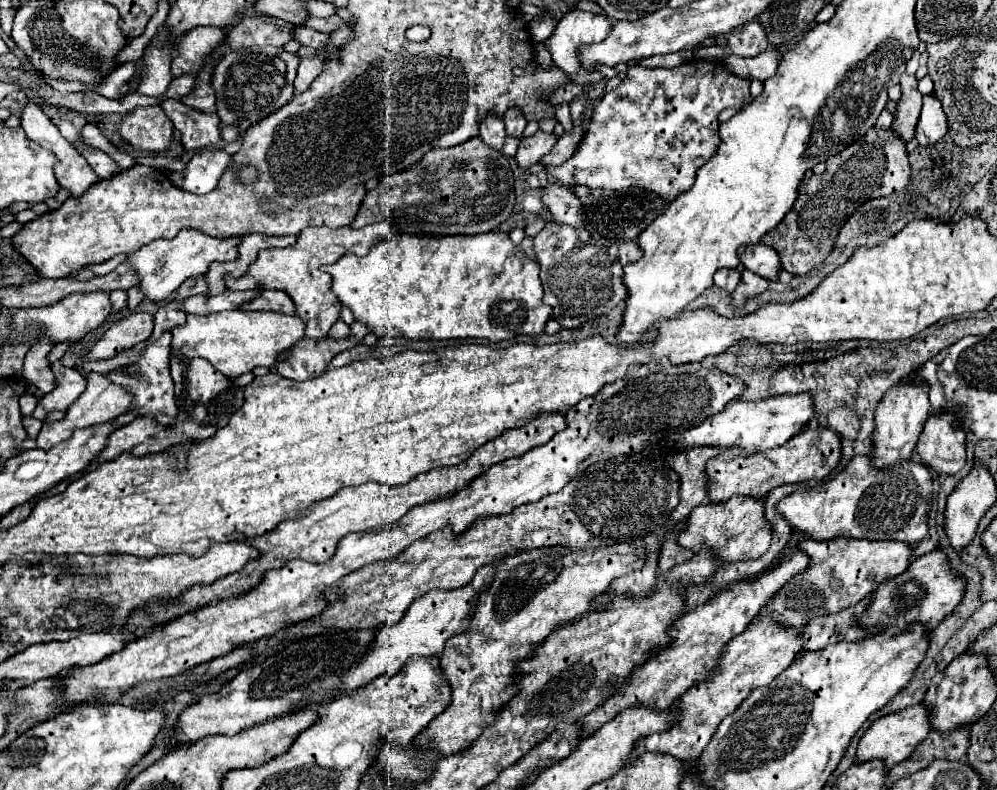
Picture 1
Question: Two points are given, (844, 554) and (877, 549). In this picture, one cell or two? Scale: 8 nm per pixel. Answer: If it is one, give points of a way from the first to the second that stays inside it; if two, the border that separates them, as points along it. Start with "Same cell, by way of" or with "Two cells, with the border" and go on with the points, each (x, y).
Same cell, by way of (860, 556)

